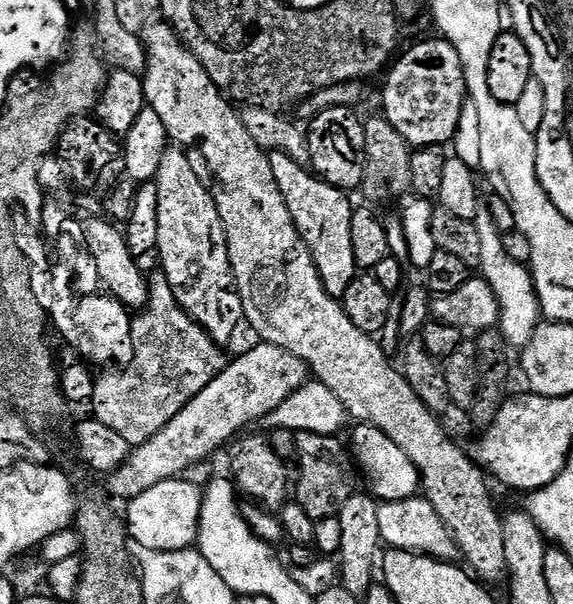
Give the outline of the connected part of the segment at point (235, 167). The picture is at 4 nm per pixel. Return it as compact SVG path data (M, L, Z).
M167 23L149 25L142 34L142 40L146 54L142 80L147 108L158 111L158 119L162 119L162 127L166 127L169 142L202 151L202 155L206 155L206 163L210 163L216 206L226 231L228 258L236 294L242 299L246 325L260 336L257 338L263 344L282 347L290 351L290 355L302 359L308 366L309 374L321 385L330 387L334 395L338 395L338 403L342 403L345 414L351 420L353 417L353 422L374 427L382 431L382 435L394 439L394 443L406 451L410 463L414 463L420 476L422 495L432 504L442 523L452 533L459 556L464 556L463 564L489 586L505 580L508 564L504 517L496 510L496 505L488 494L484 471L469 454L468 457L464 454L462 446L452 442L451 435L440 426L441 418L430 412L426 403L418 399L418 395L414 395L403 372L388 362L391 360L389 354L384 352L383 344L373 334L358 331L358 327L350 323L350 315L346 315L343 304L326 292L318 275L318 267L306 243L300 238L300 232L286 207L286 199L282 199L282 191L278 191L269 154L256 146L254 139L250 139L237 108L230 104L229 98L210 79L206 67L202 67L200 60L180 42L178 34Z

